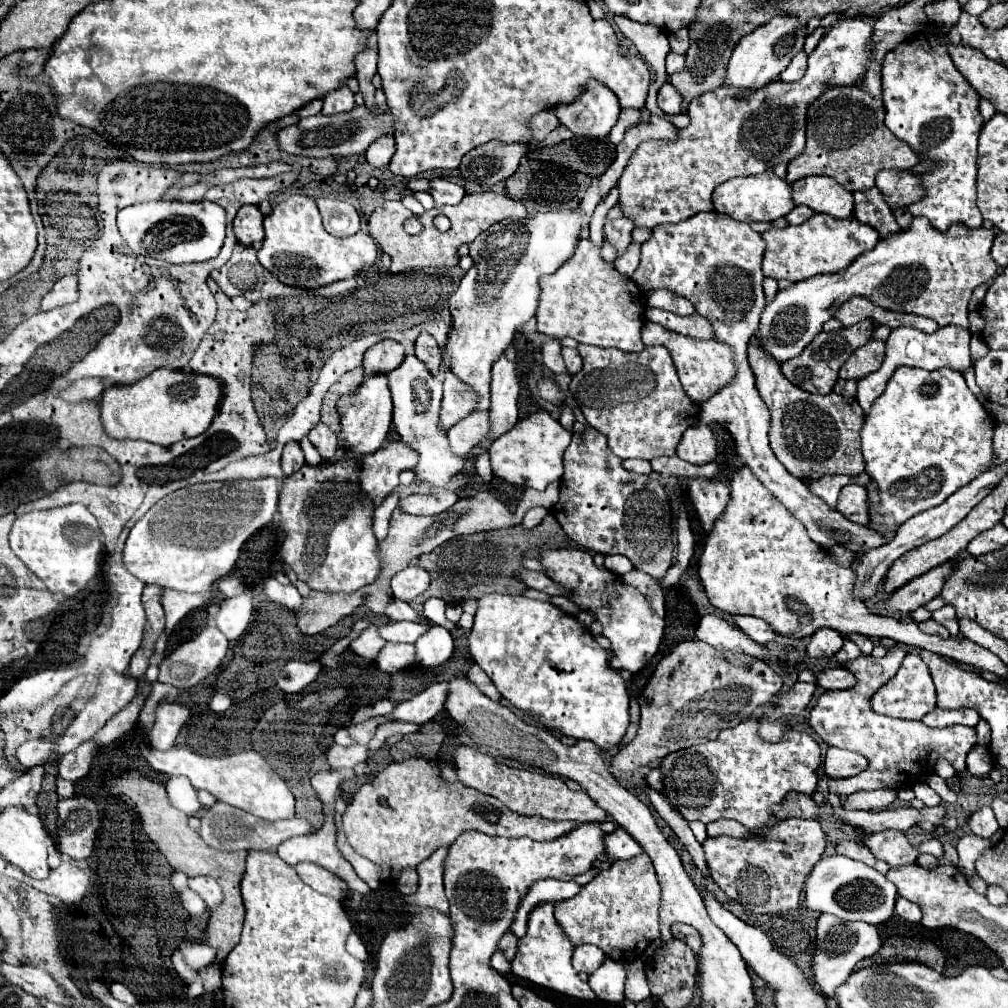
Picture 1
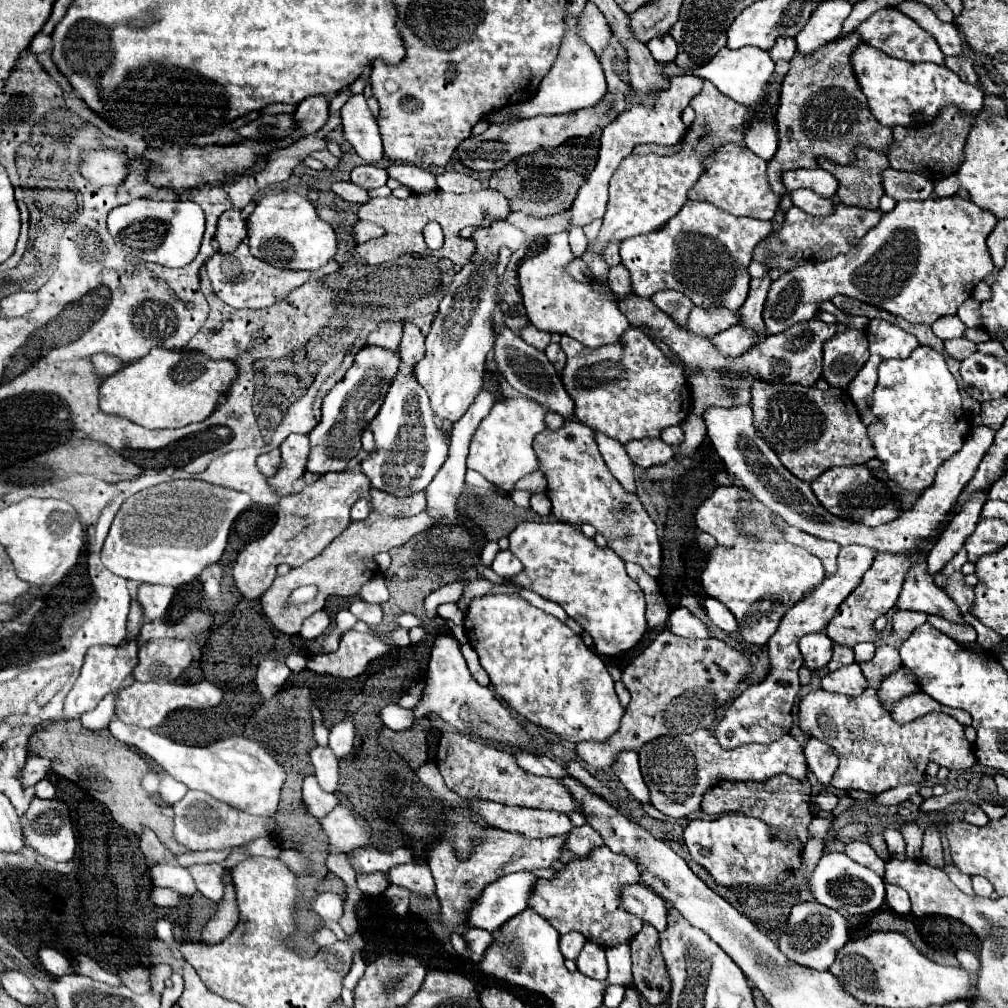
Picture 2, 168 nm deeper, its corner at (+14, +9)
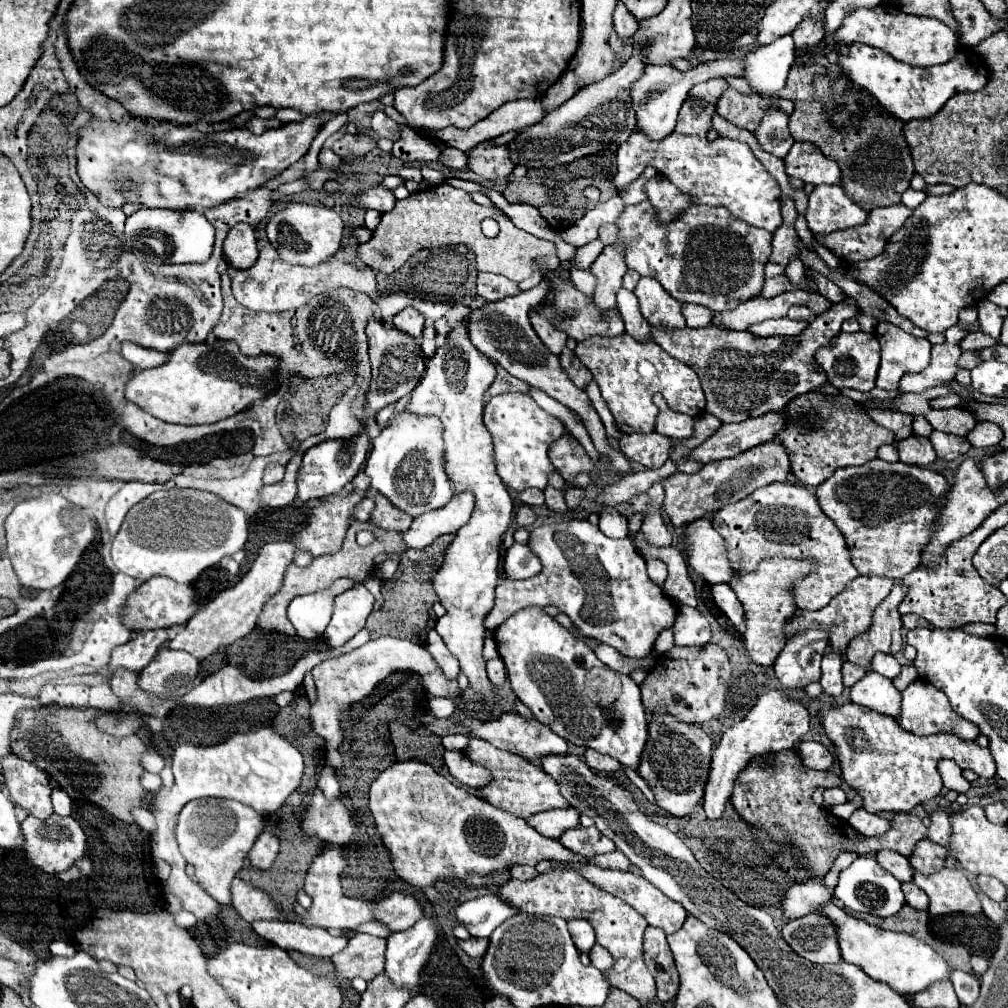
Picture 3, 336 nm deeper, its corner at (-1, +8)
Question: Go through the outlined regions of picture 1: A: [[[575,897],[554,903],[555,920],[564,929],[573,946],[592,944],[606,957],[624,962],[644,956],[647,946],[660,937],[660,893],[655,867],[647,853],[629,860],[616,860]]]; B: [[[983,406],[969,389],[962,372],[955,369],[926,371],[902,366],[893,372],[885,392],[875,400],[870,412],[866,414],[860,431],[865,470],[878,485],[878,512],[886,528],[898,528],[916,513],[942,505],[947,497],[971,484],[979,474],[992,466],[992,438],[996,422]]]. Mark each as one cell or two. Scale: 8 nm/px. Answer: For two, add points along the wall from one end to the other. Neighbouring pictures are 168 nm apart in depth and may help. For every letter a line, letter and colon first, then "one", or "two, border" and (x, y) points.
A: one
B: one

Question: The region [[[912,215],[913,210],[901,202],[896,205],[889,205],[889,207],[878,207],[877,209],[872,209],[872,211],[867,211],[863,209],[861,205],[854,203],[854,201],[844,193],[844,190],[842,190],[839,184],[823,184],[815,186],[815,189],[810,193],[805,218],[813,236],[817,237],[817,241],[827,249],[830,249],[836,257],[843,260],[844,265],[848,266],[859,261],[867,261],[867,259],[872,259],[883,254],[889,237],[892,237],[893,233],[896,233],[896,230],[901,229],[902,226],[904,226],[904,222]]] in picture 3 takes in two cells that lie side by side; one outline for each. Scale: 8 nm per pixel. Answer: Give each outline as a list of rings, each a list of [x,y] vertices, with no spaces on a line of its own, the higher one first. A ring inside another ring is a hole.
[[[839,184],[815,186],[805,218],[814,237],[865,225],[869,211],[844,193]]]
[[[901,202],[896,205],[889,205],[889,207],[878,207],[877,209],[869,211],[865,225],[819,236],[817,237],[817,241],[827,249],[830,249],[840,260],[843,260],[846,266],[859,261],[867,261],[867,259],[872,259],[883,254],[889,237],[892,237],[893,233],[896,233],[896,230],[901,229],[902,226],[904,226],[904,222],[912,215],[913,210]]]

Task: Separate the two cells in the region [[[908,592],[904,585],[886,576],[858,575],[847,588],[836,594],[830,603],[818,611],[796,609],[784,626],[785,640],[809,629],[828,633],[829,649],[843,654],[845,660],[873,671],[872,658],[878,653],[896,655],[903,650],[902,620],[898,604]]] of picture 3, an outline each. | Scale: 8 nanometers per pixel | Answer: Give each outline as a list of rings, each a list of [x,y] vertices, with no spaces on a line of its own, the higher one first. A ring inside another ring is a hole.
[[[858,575],[847,588],[836,594],[830,603],[818,611],[796,609],[794,615],[784,626],[785,640],[795,637],[797,633],[803,633],[809,629],[820,629],[828,633],[829,649],[839,654],[845,654],[851,641],[866,633],[867,628],[872,626],[872,616],[875,606],[886,598],[895,579],[886,576]]]
[[[899,581],[894,582],[889,595],[875,606],[872,626],[866,633],[851,641],[845,649],[844,658],[855,665],[861,665],[866,672],[873,671],[872,658],[878,653],[896,655],[903,650],[902,620],[898,604],[908,592]]]

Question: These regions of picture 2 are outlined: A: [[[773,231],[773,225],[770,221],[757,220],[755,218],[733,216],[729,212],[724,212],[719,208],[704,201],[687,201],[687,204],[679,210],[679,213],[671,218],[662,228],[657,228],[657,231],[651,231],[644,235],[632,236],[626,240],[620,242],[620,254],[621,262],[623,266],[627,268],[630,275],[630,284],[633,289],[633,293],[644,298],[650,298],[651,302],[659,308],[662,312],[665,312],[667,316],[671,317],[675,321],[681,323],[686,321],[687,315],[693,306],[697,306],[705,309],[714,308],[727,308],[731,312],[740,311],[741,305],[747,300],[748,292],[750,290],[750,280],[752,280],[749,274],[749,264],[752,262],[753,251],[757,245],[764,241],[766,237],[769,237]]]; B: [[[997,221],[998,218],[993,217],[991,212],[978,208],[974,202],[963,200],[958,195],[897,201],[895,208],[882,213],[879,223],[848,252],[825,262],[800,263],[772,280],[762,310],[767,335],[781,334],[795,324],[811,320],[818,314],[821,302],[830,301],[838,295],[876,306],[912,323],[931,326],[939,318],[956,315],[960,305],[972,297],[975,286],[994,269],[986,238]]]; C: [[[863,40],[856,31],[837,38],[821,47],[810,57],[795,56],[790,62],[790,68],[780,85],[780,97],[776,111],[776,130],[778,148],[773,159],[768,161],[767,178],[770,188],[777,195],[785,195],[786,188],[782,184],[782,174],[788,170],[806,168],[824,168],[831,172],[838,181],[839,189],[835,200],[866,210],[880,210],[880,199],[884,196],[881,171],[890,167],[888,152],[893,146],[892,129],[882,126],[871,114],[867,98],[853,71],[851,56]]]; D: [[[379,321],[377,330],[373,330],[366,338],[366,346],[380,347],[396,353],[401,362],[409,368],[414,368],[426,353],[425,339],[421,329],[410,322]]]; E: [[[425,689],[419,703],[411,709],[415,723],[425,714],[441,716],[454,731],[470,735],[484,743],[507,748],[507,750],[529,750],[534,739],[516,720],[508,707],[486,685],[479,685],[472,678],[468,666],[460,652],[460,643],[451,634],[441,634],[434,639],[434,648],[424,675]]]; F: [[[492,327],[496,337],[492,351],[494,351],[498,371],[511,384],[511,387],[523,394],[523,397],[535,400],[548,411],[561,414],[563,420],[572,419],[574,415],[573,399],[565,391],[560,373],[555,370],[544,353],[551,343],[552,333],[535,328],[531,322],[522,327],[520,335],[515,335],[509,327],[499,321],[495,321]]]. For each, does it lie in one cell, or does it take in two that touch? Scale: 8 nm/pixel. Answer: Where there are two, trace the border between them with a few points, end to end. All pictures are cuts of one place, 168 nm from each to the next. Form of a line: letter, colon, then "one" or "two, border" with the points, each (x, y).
A: two, border (649, 297), (663, 287), (677, 289), (693, 305)
B: one
C: two, border (887, 155), (859, 147), (853, 162), (838, 165), (822, 157), (817, 161), (819, 166)
D: two, border (402, 323), (400, 338), (397, 353)
E: one
F: two, border (520, 335), (525, 342), (543, 352)

